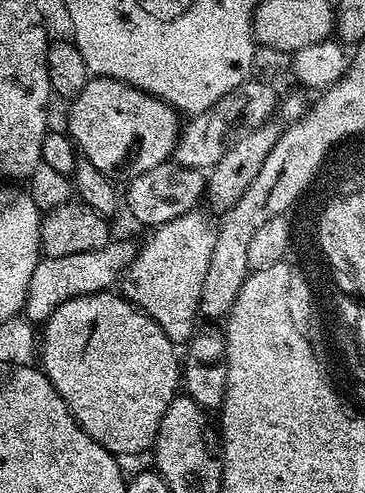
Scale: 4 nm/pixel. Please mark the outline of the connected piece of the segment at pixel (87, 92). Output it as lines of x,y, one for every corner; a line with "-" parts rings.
91,77
84,85
84,89
80,89
78,96
69,100
68,107
70,112
66,115
64,127
75,148
80,152
81,158
92,161
92,165
96,165
96,169
100,169
106,175
133,177
148,169
156,169
156,165
167,162
174,154
180,130
179,112
163,99
157,99
155,95
149,95
146,91
129,87
124,81

